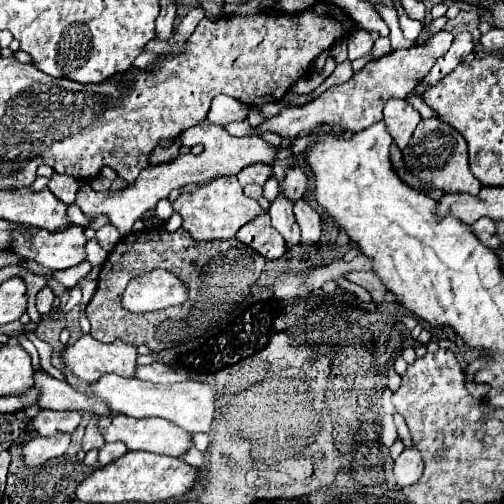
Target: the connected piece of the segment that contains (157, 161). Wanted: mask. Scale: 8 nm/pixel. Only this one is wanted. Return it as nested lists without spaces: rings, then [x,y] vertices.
[[[177,137],[175,141],[161,141],[155,149],[155,153],[151,153],[151,165],[163,165],[163,163],[171,163],[173,159],[177,159],[181,149],[181,137]]]

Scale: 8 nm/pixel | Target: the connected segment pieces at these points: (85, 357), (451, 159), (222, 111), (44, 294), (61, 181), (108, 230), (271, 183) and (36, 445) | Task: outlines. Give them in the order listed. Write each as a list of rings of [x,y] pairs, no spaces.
[[[83,335],[75,345],[65,347],[63,359],[67,367],[87,383],[99,381],[105,373],[135,377],[137,347],[123,341],[101,343],[89,335]]]
[[[421,119],[419,121],[409,145],[403,151],[403,159],[409,171],[425,179],[429,185],[443,189],[445,193],[477,195],[481,189],[481,183],[475,179],[467,163],[467,141],[457,129],[453,129],[449,123],[441,119]]]
[[[219,95],[213,101],[207,119],[215,125],[223,125],[223,123],[231,123],[231,121],[243,121],[243,119],[247,119],[247,107],[241,101],[235,101],[227,95]]]
[[[45,287],[43,291],[39,291],[39,295],[37,295],[37,299],[35,299],[37,311],[39,311],[41,315],[47,315],[47,313],[51,311],[51,307],[53,307],[53,301],[55,301],[53,291],[51,291],[49,287]]]
[[[53,173],[49,189],[57,199],[61,199],[67,205],[71,205],[75,201],[75,195],[77,195],[77,179],[71,177],[71,175]]]
[[[105,225],[97,231],[97,239],[105,251],[111,251],[121,241],[121,233],[113,225]]]
[[[276,176],[269,178],[265,185],[263,185],[263,197],[267,199],[267,201],[271,201],[271,199],[275,199],[279,195],[279,181]]]
[[[59,433],[53,437],[35,437],[23,445],[21,459],[23,459],[25,467],[39,467],[39,465],[47,463],[49,459],[65,455],[69,441],[71,441],[71,437],[65,433]]]

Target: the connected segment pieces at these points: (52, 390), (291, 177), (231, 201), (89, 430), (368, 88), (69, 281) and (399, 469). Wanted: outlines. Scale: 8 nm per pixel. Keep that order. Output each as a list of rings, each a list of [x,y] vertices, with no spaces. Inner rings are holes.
[[[45,371],[35,373],[35,385],[39,387],[39,407],[55,411],[81,411],[91,415],[111,415],[107,401],[101,401],[95,395],[85,395],[75,391],[69,383],[59,381]]]
[[[291,169],[285,173],[285,179],[281,183],[281,195],[285,195],[291,203],[299,201],[305,195],[307,187],[307,175],[301,169]]]
[[[219,177],[209,185],[203,185],[195,191],[181,193],[173,203],[173,209],[183,217],[183,229],[191,233],[195,241],[215,241],[215,239],[233,239],[235,233],[257,215],[263,213],[255,199],[243,195],[237,177]]]
[[[93,417],[91,419],[91,423],[85,427],[85,437],[83,437],[83,441],[81,441],[81,451],[91,451],[91,449],[101,449],[105,445],[105,441],[103,441],[103,437],[101,437],[101,433],[99,433],[99,429],[97,429],[97,419]]]
[[[439,31],[423,47],[401,49],[401,51],[393,51],[393,53],[381,57],[381,59],[375,59],[375,61],[367,63],[359,73],[355,73],[347,83],[327,89],[325,93],[321,93],[311,103],[307,103],[303,107],[285,107],[285,109],[281,109],[277,115],[273,115],[273,117],[265,119],[261,125],[257,125],[253,135],[261,137],[265,131],[273,131],[281,137],[297,137],[301,131],[319,129],[321,125],[339,127],[343,131],[349,129],[353,133],[363,131],[363,129],[371,127],[373,123],[381,121],[383,105],[389,99],[393,99],[393,97],[407,99],[411,89],[417,85],[417,81],[429,73],[429,69],[435,65],[435,61],[443,53],[447,53],[447,49],[451,47],[451,41],[453,41],[453,35],[449,31]]]
[[[83,261],[83,263],[68,269],[54,271],[53,277],[67,288],[72,289],[81,278],[85,277],[85,275],[89,273],[91,267],[92,265],[88,261]]]
[[[411,447],[411,449],[405,449],[399,459],[395,461],[395,479],[397,479],[397,485],[399,487],[407,487],[407,485],[413,485],[415,481],[419,481],[421,473],[423,473],[423,459],[421,459],[421,453]]]

